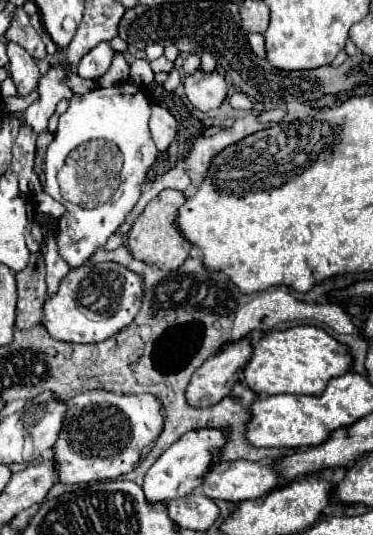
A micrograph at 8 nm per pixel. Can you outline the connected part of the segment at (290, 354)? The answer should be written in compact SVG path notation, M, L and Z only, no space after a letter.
M298 325L288 331L268 331L256 339L252 347L254 355L244 369L244 383L258 395L322 395L328 381L346 375L354 361L348 345L338 343L324 329L312 325Z

